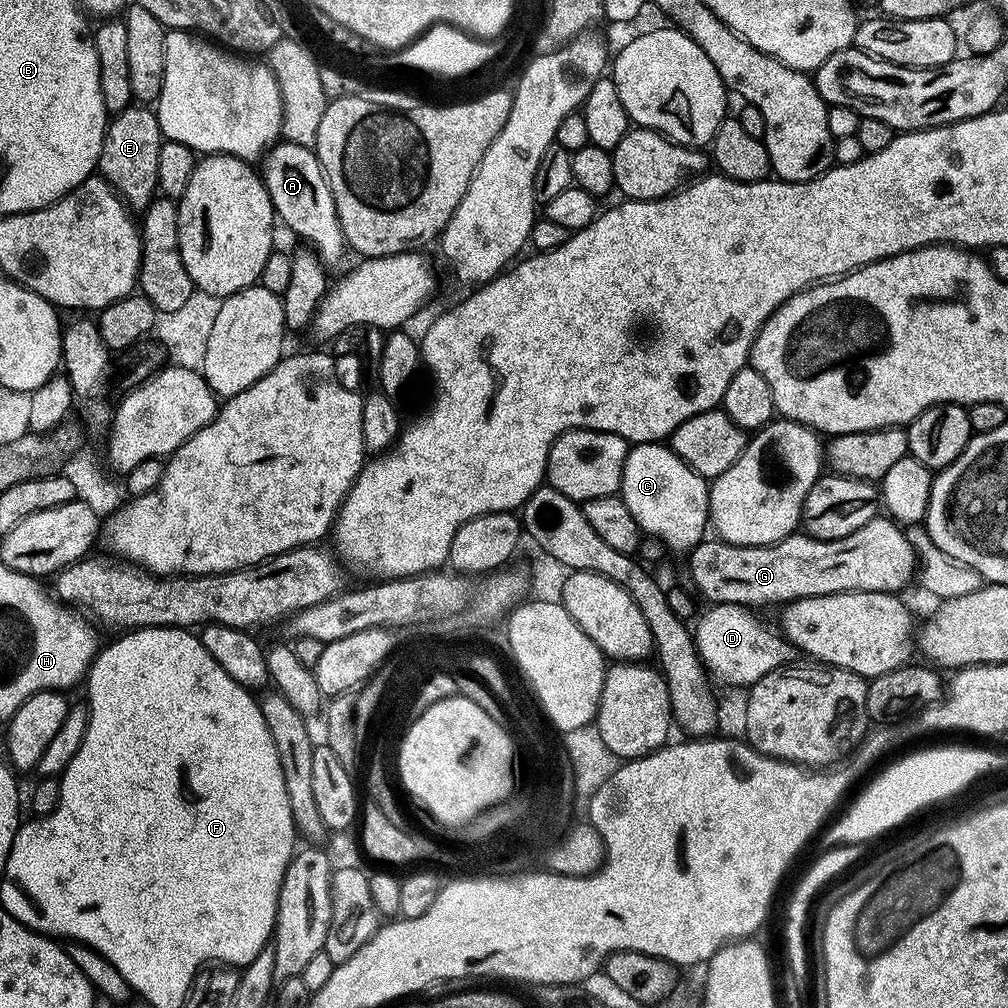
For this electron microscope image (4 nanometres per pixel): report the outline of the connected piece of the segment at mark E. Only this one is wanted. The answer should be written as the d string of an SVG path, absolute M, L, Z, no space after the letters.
M148 106L124 108L109 119L108 127L104 129L98 172L120 193L129 209L143 210L157 195L158 150L161 143L160 123L155 111Z

